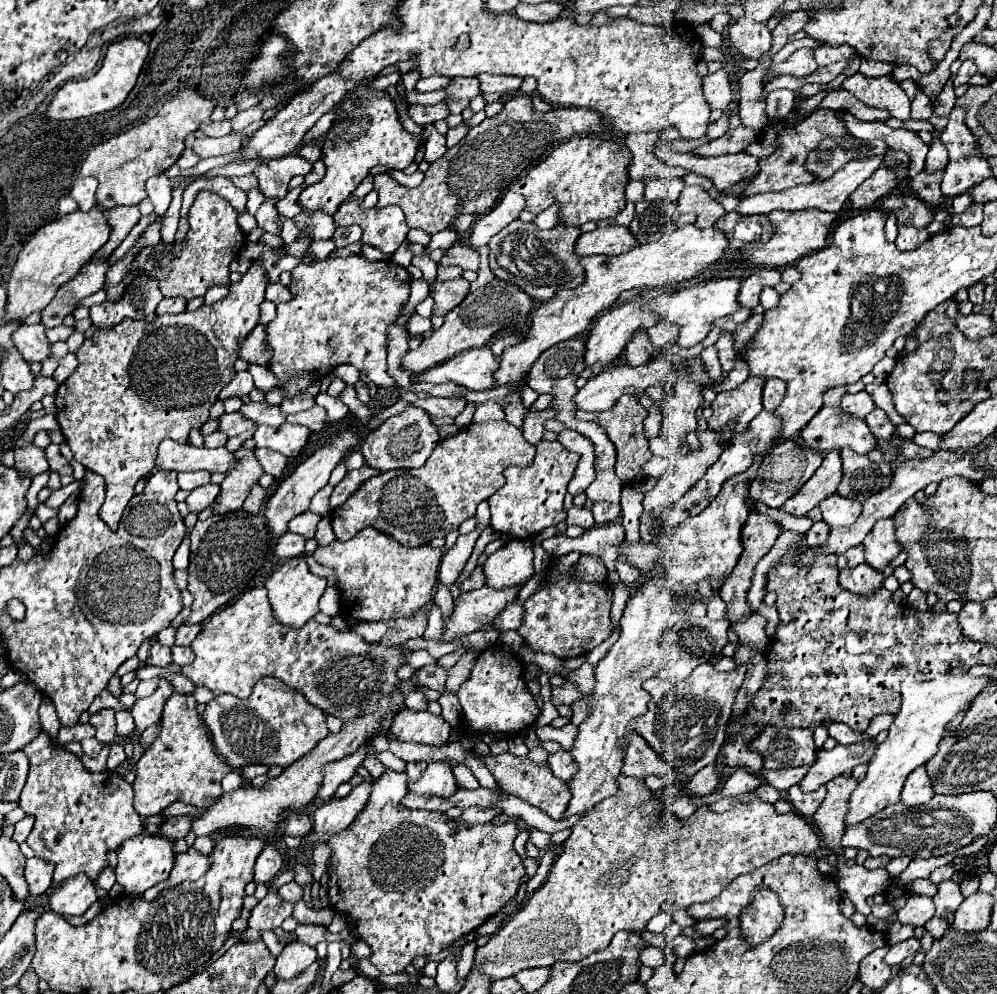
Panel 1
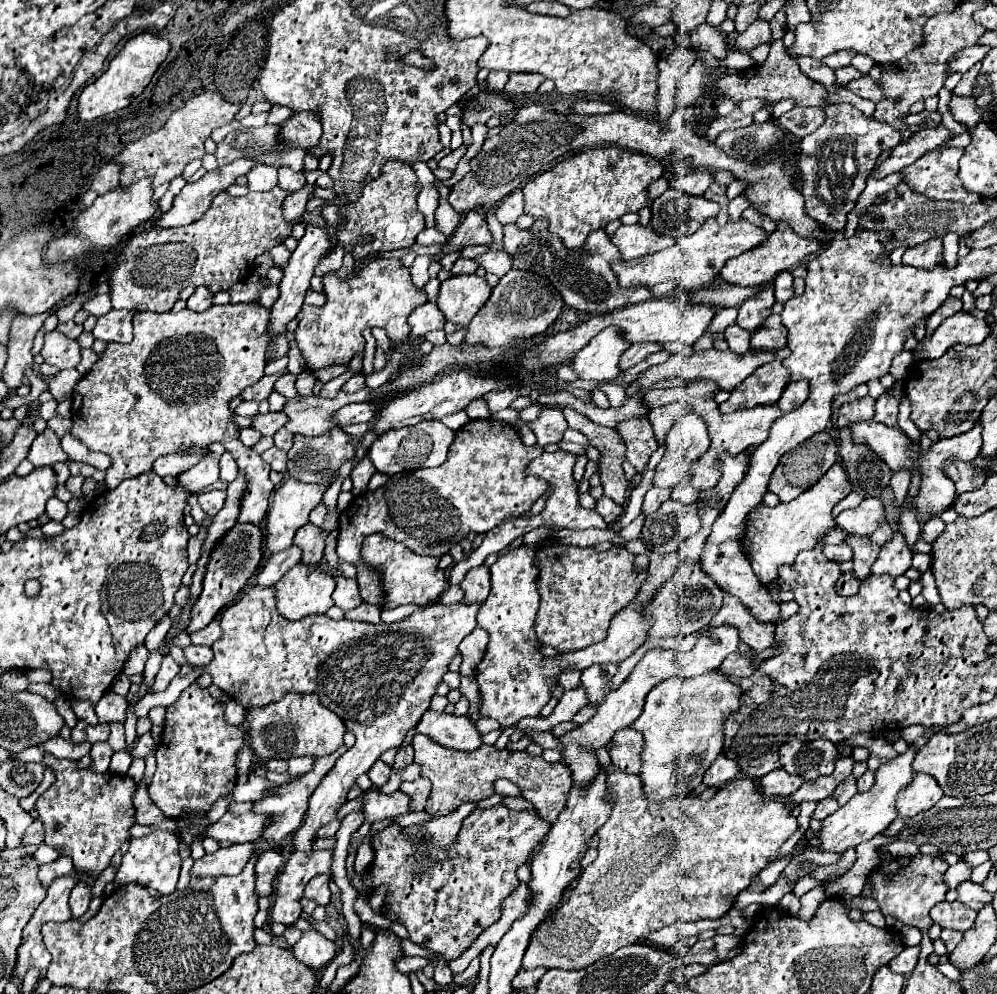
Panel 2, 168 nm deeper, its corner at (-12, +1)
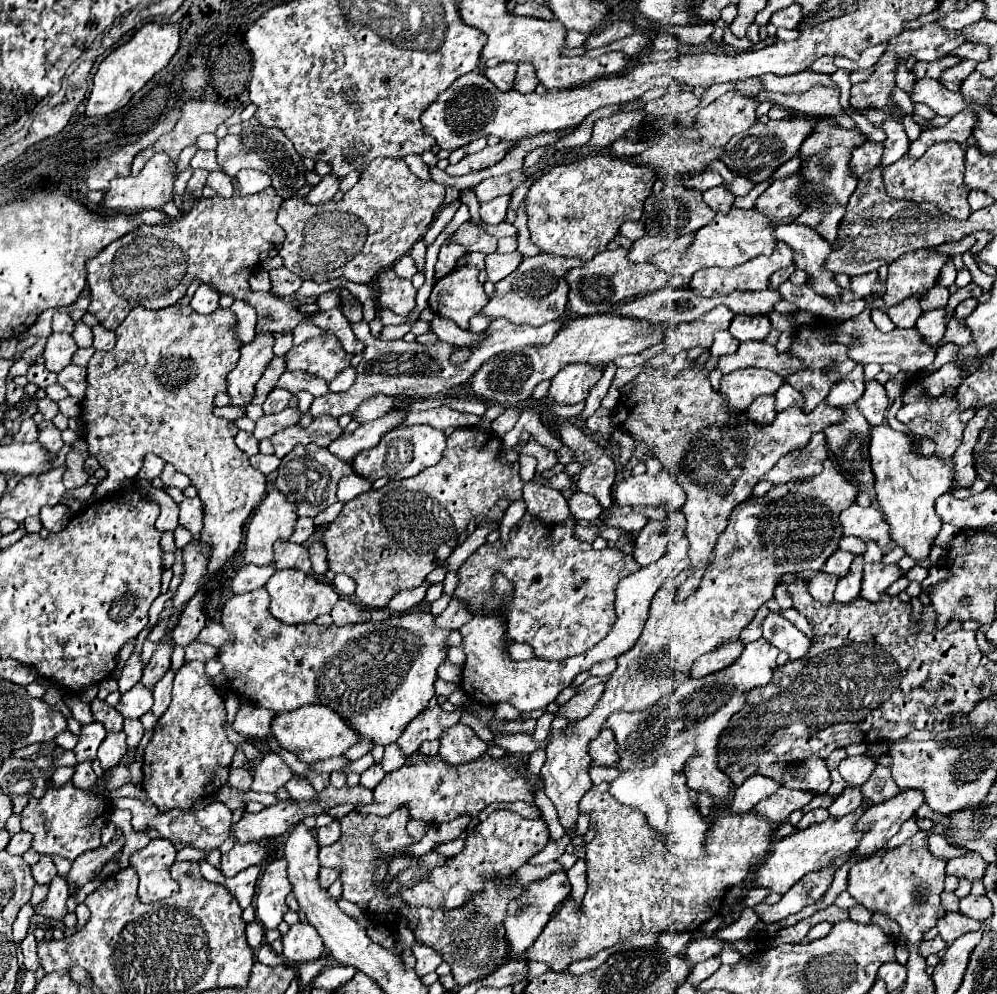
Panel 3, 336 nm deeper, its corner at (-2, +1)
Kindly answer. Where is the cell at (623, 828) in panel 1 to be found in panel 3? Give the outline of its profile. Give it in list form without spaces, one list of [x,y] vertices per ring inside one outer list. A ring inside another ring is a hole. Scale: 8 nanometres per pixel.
[[[601,783],[597,787],[591,787],[583,799],[579,801],[581,813],[591,815],[591,825],[595,825],[595,839],[587,845],[587,893],[583,899],[583,911],[579,911],[573,903],[573,899],[567,899],[559,913],[549,919],[537,941],[525,951],[525,957],[529,961],[543,961],[553,971],[563,971],[567,965],[579,959],[589,959],[595,953],[609,949],[617,945],[621,939],[629,939],[635,933],[665,933],[665,931],[677,931],[677,933],[691,933],[697,931],[705,921],[721,913],[723,899],[727,891],[749,875],[751,867],[755,863],[761,863],[771,847],[771,825],[767,819],[761,819],[761,815],[745,813],[737,815],[729,809],[713,807],[713,815],[709,817],[711,827],[707,831],[705,841],[705,859],[685,863],[681,859],[673,859],[669,855],[669,847],[661,843],[657,831],[653,831],[647,825],[645,815],[641,811],[617,803],[613,795],[609,795],[609,783]]]

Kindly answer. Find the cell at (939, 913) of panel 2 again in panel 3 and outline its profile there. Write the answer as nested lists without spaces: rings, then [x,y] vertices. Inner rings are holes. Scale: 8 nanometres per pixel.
[[[947,913],[945,917],[941,917],[937,921],[937,931],[941,935],[941,939],[951,945],[957,937],[965,935],[965,933],[971,933],[971,931],[977,931],[981,927],[981,923],[977,923],[975,919],[969,919],[965,917],[963,913]]]

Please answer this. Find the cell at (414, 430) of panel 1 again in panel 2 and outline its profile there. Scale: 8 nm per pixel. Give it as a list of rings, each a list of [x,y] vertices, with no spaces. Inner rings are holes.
[[[419,421],[417,425],[405,425],[401,429],[381,433],[369,447],[369,459],[379,473],[395,475],[403,471],[415,471],[421,467],[439,467],[447,459],[447,449],[455,437],[455,431],[441,421]]]

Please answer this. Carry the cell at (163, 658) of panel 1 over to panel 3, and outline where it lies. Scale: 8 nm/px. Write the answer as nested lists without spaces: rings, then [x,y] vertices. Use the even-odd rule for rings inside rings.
[[[137,683],[133,689],[121,695],[121,701],[115,705],[115,709],[127,719],[139,719],[143,713],[151,709],[151,705],[153,705],[153,691]]]

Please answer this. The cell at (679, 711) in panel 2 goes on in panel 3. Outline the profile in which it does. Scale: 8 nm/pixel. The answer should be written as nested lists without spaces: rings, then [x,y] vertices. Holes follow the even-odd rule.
[[[687,743],[681,749],[671,751],[669,755],[663,755],[657,759],[651,767],[643,771],[627,771],[621,773],[609,787],[609,793],[625,805],[631,805],[639,809],[645,817],[651,829],[663,835],[667,847],[685,861],[701,859],[703,857],[703,843],[705,843],[705,833],[707,833],[707,821],[699,815],[699,809],[693,805],[689,797],[689,787],[685,781],[683,765],[691,757],[693,745]]]

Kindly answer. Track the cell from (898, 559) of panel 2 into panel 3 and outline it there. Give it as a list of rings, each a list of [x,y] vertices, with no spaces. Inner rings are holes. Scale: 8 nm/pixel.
[[[871,563],[863,569],[863,587],[861,597],[875,603],[881,599],[881,595],[889,589],[893,581],[899,579],[897,565],[883,565],[883,563]]]

